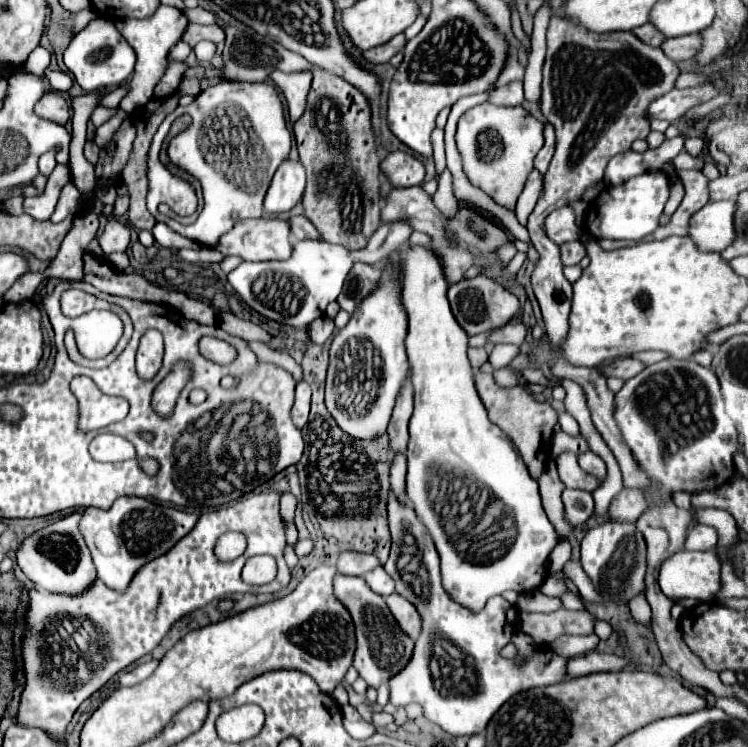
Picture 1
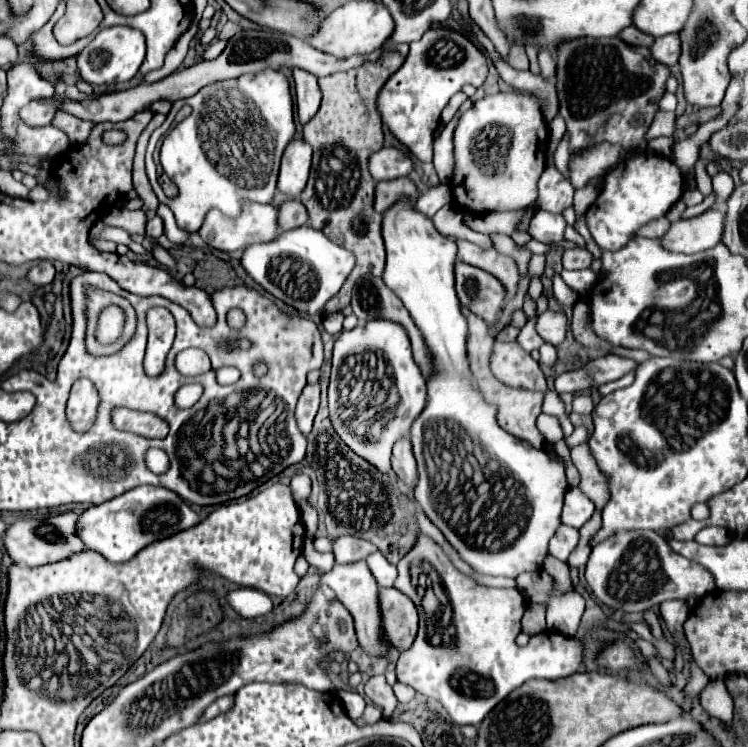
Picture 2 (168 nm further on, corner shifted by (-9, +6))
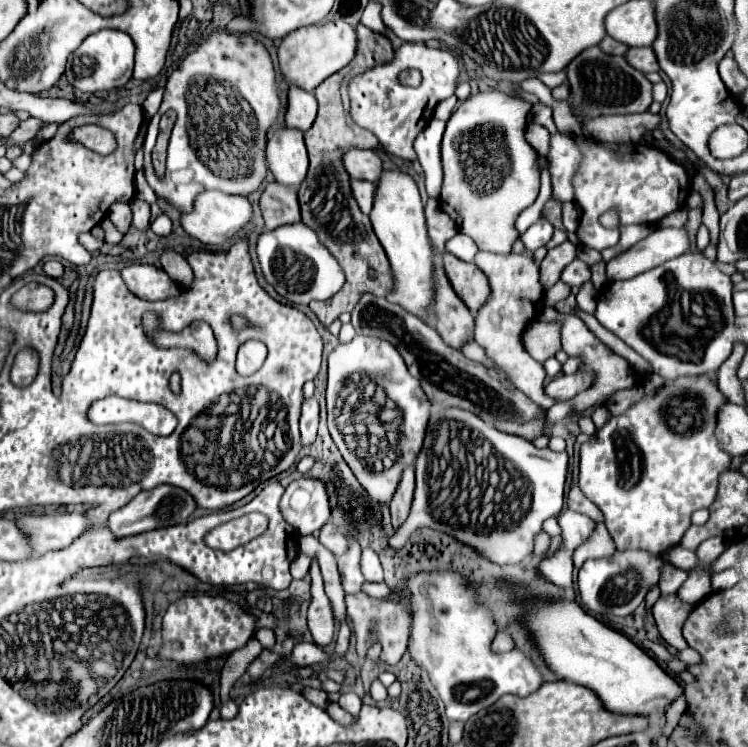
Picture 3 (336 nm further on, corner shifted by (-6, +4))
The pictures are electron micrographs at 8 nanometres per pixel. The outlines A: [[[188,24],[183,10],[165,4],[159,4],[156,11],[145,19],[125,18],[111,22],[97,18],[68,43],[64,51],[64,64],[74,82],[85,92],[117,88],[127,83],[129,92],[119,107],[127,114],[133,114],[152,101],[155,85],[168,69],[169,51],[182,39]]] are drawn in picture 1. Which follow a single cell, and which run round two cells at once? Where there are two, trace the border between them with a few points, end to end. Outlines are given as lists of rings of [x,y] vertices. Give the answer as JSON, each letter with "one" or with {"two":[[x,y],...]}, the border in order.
{"A":{"two":[[114,22],[114,27],[135,54],[134,67],[127,82]]}}

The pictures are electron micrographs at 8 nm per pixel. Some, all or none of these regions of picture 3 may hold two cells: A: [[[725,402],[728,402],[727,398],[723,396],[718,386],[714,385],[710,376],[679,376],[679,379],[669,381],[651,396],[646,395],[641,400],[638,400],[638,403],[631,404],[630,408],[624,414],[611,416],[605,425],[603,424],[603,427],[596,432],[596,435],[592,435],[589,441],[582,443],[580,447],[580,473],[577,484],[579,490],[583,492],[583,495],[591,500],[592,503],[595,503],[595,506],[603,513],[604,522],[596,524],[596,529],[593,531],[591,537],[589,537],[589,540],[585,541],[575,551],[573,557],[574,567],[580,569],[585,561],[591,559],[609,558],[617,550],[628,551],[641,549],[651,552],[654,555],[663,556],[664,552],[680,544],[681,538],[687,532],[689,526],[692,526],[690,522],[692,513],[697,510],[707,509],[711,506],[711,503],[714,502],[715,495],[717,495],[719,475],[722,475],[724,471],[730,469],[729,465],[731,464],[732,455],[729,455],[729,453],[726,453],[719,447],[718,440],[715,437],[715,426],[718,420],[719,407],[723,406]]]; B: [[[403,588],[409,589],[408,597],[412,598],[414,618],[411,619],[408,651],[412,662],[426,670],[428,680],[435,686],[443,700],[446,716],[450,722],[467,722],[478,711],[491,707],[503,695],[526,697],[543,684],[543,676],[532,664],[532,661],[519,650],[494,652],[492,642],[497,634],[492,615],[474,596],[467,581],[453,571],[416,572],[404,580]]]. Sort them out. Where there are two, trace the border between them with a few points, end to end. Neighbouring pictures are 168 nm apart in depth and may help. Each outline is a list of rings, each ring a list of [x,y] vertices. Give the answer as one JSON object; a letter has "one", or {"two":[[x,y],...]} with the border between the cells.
{"A":{"two":[[604,522],[603,524],[617,549]]},"B":"one"}

